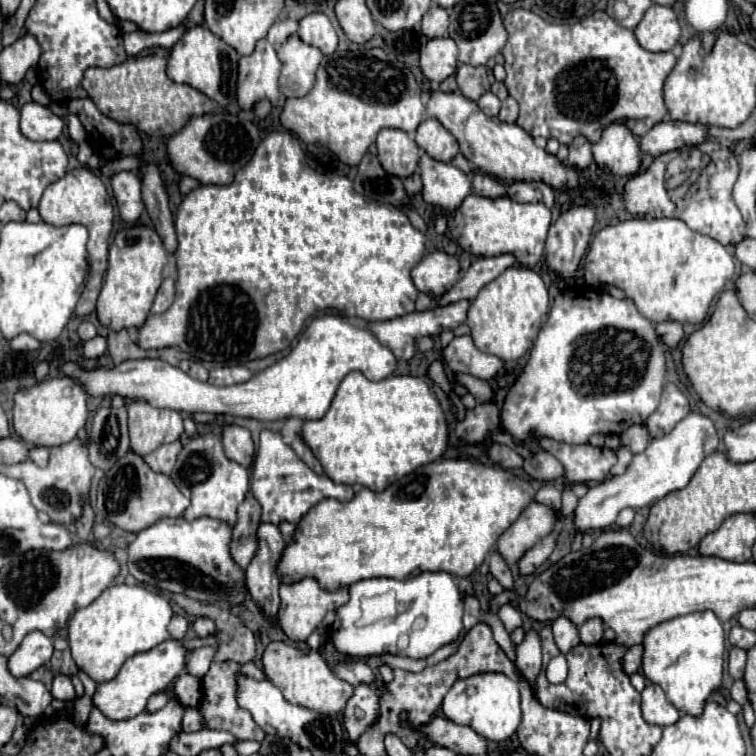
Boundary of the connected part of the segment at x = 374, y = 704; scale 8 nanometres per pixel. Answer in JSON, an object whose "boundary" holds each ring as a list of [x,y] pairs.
{"boundary":[[[368,684],[356,686],[352,698],[346,702],[344,708],[344,728],[348,736],[356,742],[358,736],[368,726],[374,724],[376,716],[378,716],[378,690]]]}

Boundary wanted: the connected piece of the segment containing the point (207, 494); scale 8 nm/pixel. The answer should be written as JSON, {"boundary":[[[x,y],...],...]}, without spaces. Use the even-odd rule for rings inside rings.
{"boundary":[[[216,434],[190,438],[188,444],[184,444],[182,452],[178,454],[178,460],[176,460],[176,466],[170,474],[170,478],[176,480],[176,484],[188,484],[188,488],[192,492],[190,506],[184,512],[184,518],[188,518],[188,520],[208,516],[208,518],[216,518],[216,520],[234,524],[236,510],[242,504],[242,500],[248,492],[248,486],[250,486],[248,470],[244,466],[240,466],[238,462],[232,462],[226,458],[222,440]]]}

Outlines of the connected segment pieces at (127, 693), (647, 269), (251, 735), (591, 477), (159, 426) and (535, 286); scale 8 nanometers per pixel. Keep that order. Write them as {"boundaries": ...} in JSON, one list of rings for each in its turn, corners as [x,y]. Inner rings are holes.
{"boundaries":[[[[170,638],[170,640],[164,640],[162,644],[154,646],[148,652],[130,656],[114,680],[98,684],[96,694],[94,694],[94,706],[100,708],[104,712],[104,716],[110,720],[134,718],[136,714],[140,714],[146,708],[146,702],[152,694],[164,692],[166,688],[170,688],[170,684],[182,674],[182,670],[186,670],[188,654],[190,654],[190,650],[184,644],[184,640]]],[[[634,218],[602,228],[584,258],[584,282],[588,286],[610,284],[622,288],[630,300],[634,300],[638,312],[652,320],[676,320],[682,324],[700,324],[704,322],[712,298],[722,292],[724,284],[734,276],[736,264],[734,256],[716,240],[690,230],[682,220],[676,218]]],[[[212,662],[210,670],[206,672],[206,676],[202,678],[202,688],[204,688],[204,698],[200,704],[200,712],[204,716],[206,728],[210,730],[228,730],[232,732],[238,740],[264,740],[264,732],[260,730],[260,726],[254,724],[252,716],[242,710],[236,704],[236,682],[234,682],[234,674],[236,672],[244,672],[252,678],[266,678],[266,674],[262,672],[262,668],[258,668],[254,662],[246,662],[246,664],[236,664],[236,662]]],[[[538,438],[542,450],[550,452],[564,466],[564,478],[572,484],[578,482],[602,482],[608,478],[608,470],[616,464],[616,454],[610,448],[596,448],[590,444],[560,444],[550,438]]],[[[148,402],[128,406],[128,428],[132,452],[146,456],[162,444],[176,442],[184,434],[182,416],[170,408],[154,408]]],[[[512,266],[488,286],[484,286],[480,294],[470,302],[466,324],[472,330],[472,340],[478,350],[496,354],[502,360],[518,360],[534,344],[542,320],[548,312],[548,304],[550,298],[542,278],[532,268]]]]}

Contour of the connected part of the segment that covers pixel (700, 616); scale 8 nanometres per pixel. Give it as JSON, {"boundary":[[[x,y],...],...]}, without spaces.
{"boundary":[[[692,612],[660,622],[642,638],[642,672],[666,692],[666,698],[682,712],[698,716],[710,694],[722,684],[726,634],[714,612]]]}

